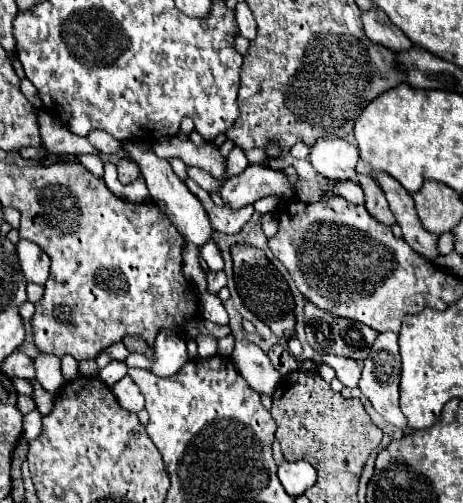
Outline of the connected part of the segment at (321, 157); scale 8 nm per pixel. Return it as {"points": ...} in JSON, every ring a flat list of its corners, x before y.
{"points":[[319,139,311,147,311,165,329,181,353,179,357,181,355,165,359,161,359,151,345,139]]}

